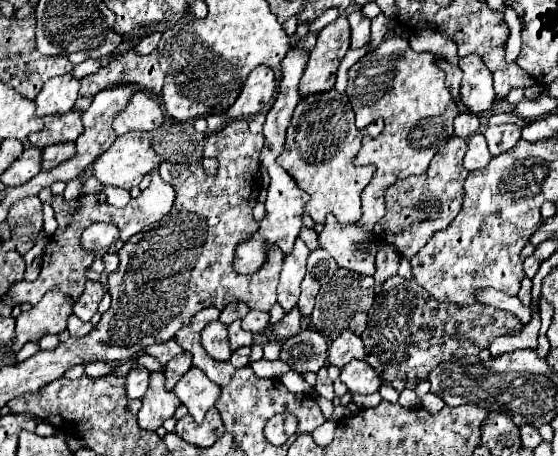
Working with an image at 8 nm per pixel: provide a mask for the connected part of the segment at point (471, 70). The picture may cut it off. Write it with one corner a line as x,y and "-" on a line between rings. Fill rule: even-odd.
476,55
462,57
460,67
464,71
460,85
462,103
476,115
486,113
496,99
496,93
492,89
492,73

